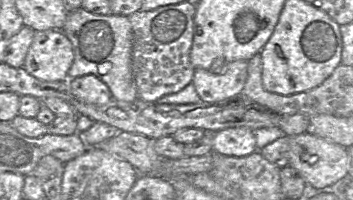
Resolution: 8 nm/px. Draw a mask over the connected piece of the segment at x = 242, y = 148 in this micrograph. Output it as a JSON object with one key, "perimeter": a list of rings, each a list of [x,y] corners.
{"perimeter":[[[231,127],[213,134],[213,151],[226,156],[244,157],[257,151],[254,130]]]}

